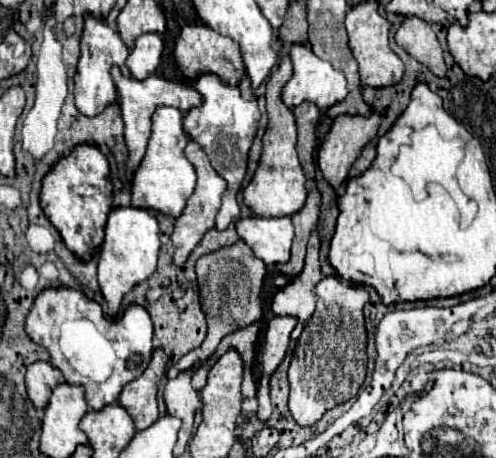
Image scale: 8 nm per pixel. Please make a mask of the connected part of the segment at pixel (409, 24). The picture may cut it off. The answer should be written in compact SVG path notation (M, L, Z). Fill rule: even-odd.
M405 17L395 33L395 43L419 63L429 67L433 75L445 77L447 65L443 59L443 51L429 23L419 17Z

